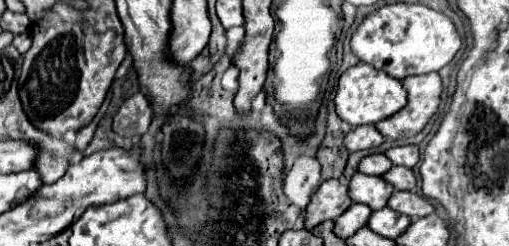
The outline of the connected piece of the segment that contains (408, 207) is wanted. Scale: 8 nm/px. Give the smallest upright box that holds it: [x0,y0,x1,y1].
[387,192,435,218]

